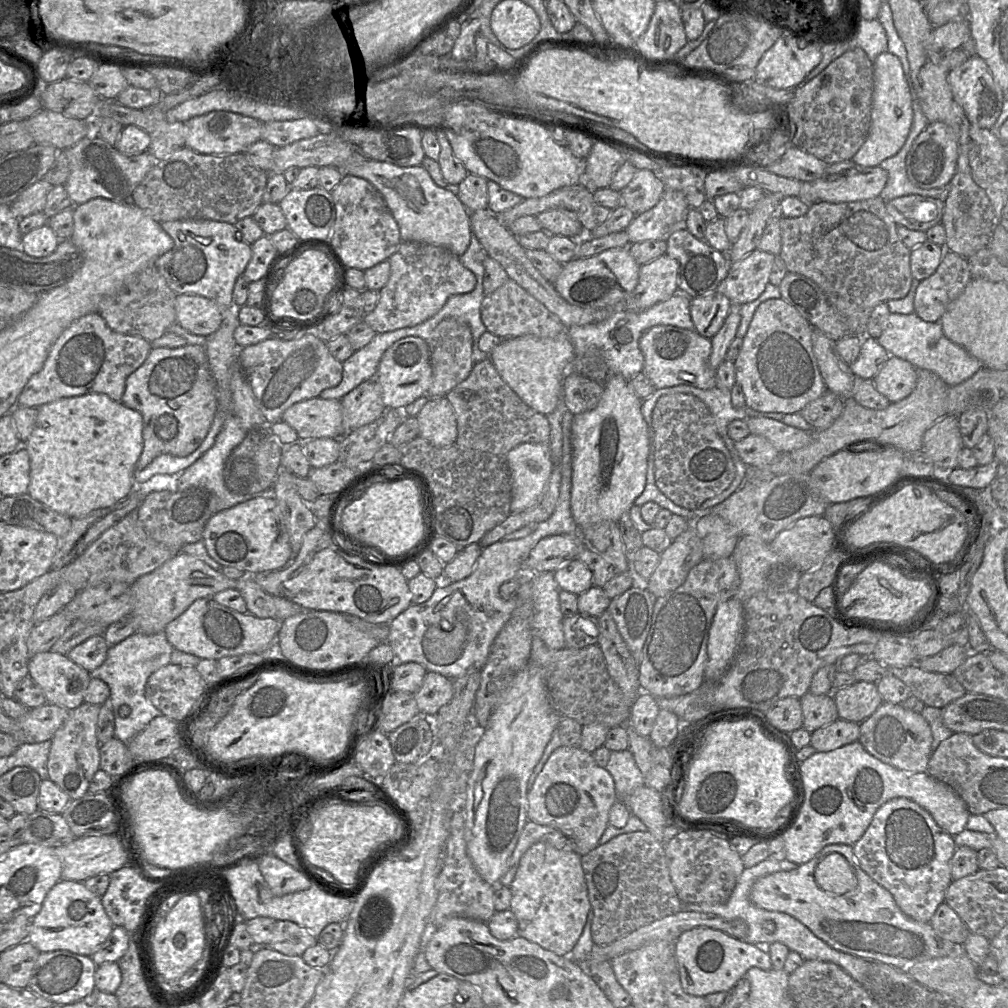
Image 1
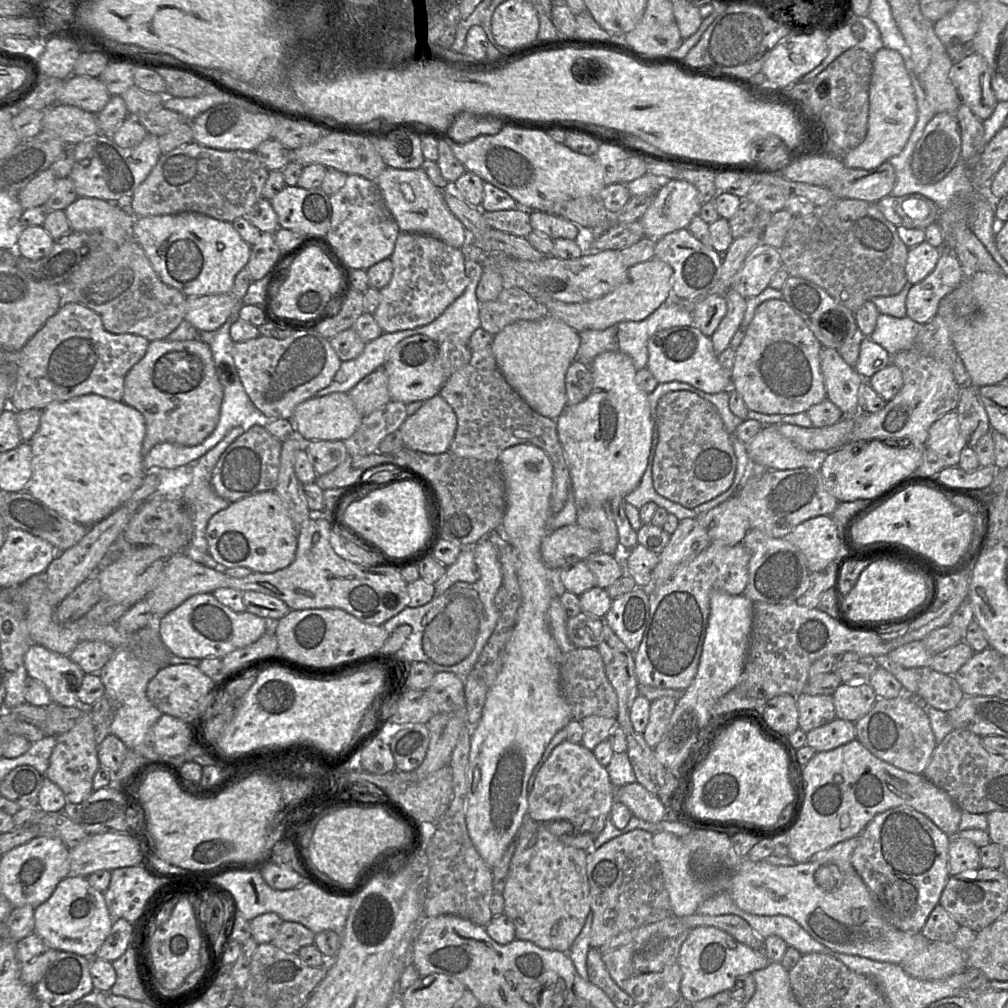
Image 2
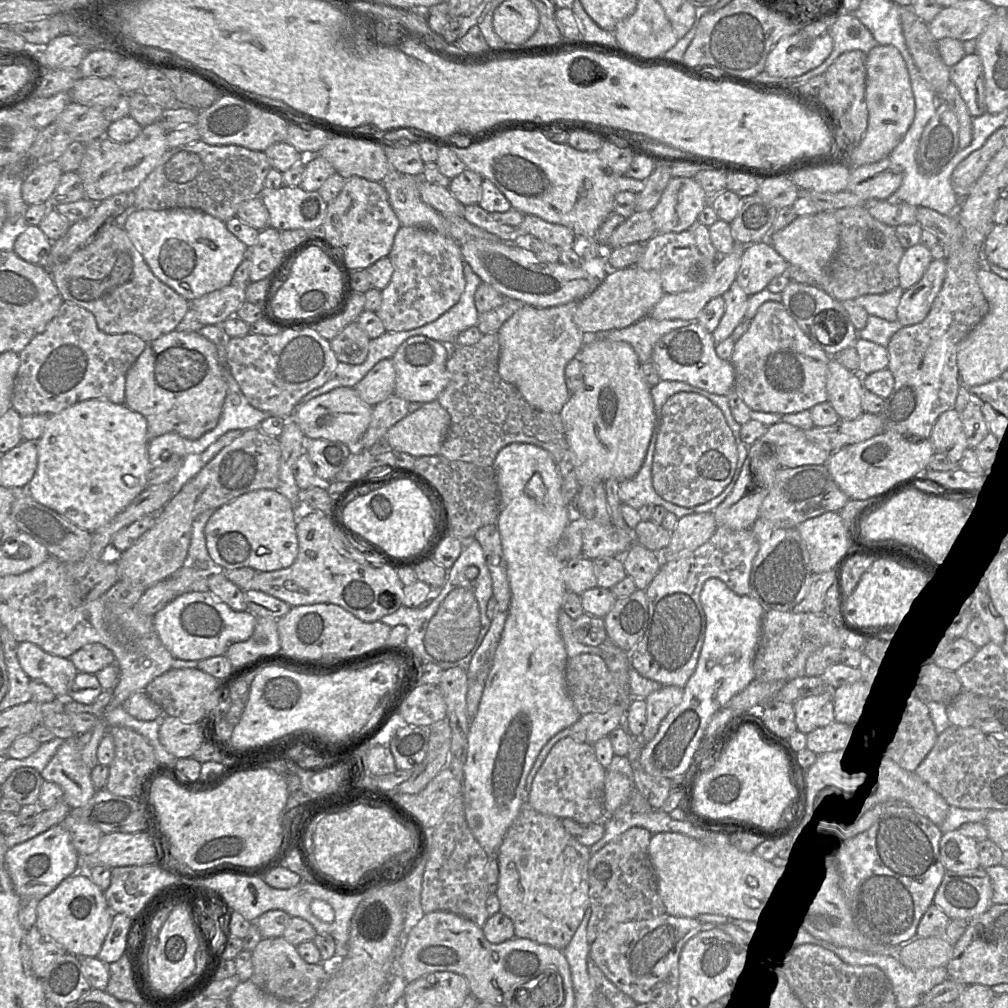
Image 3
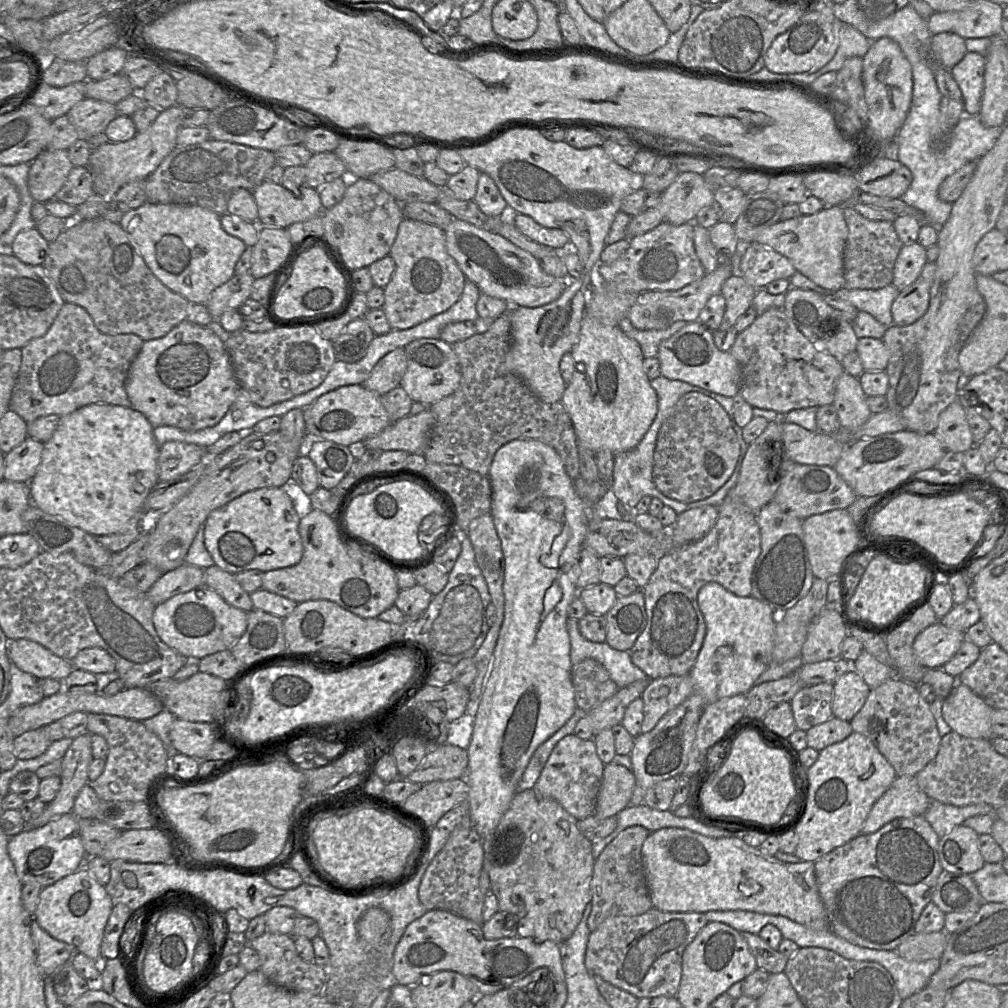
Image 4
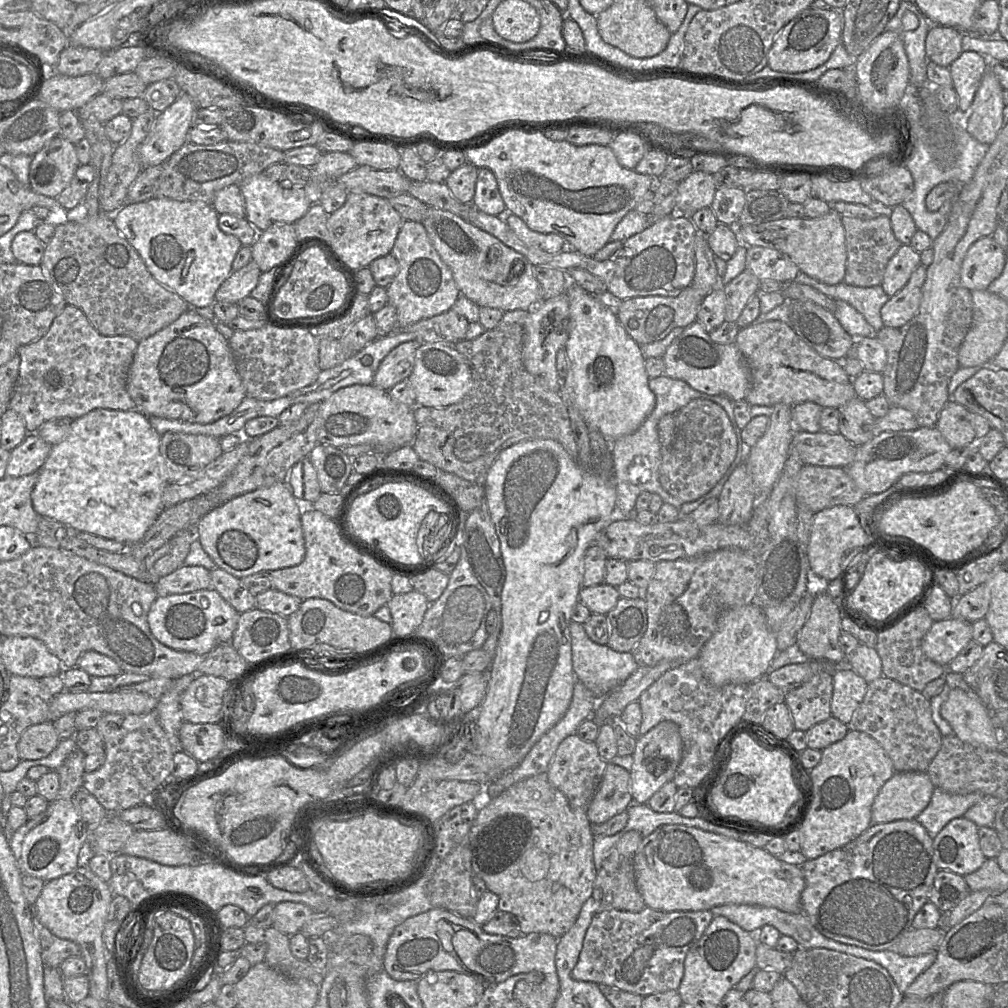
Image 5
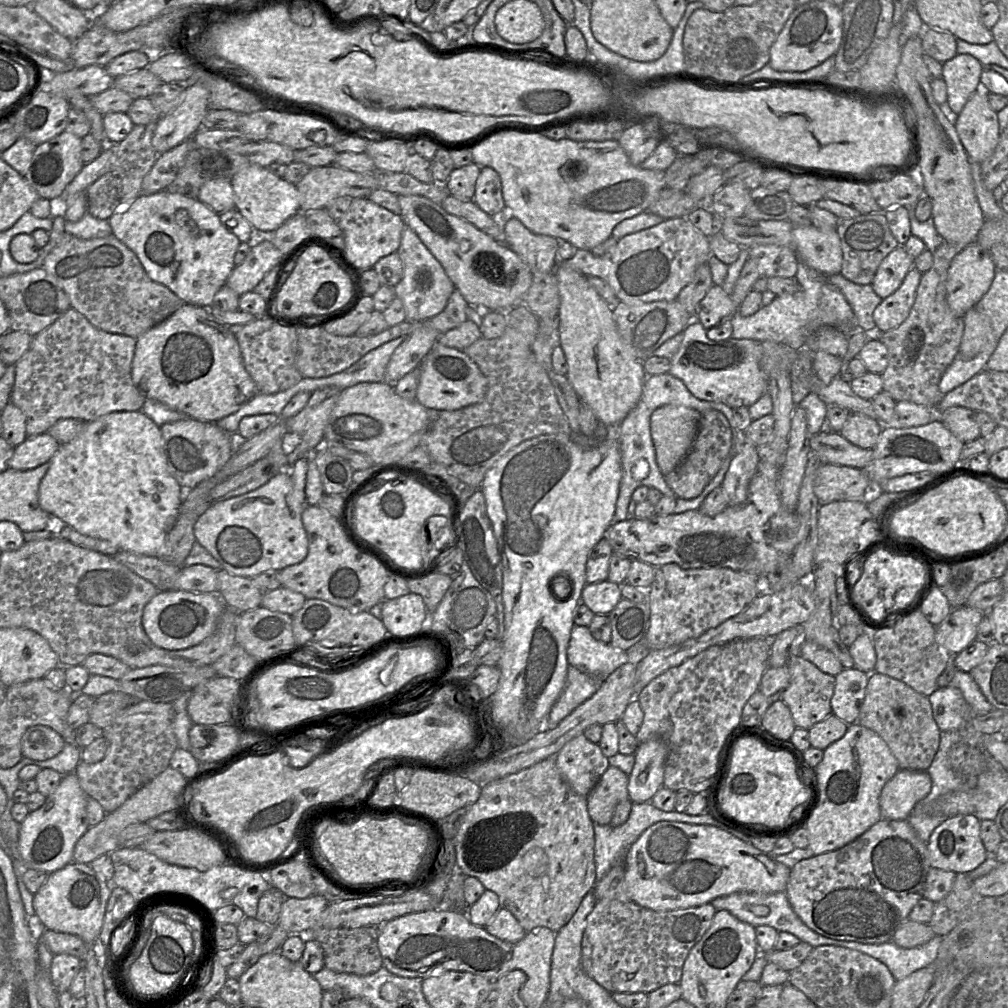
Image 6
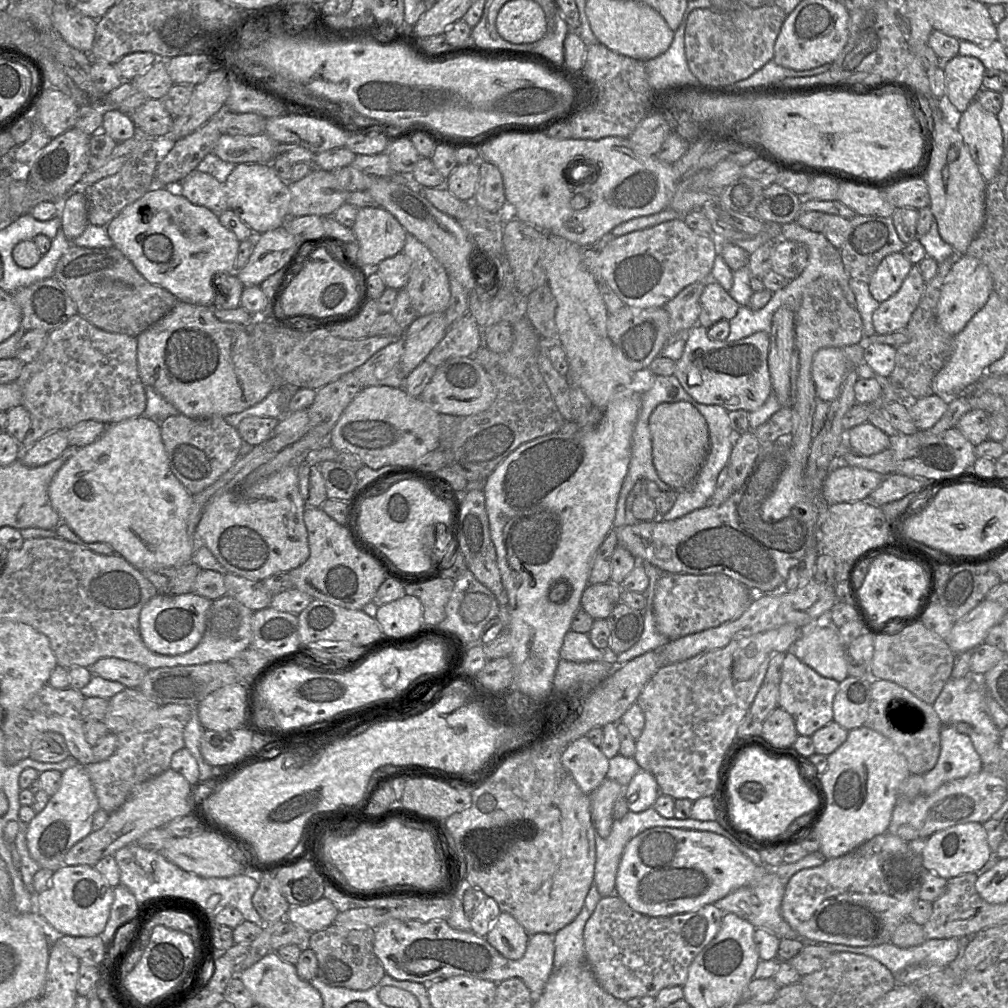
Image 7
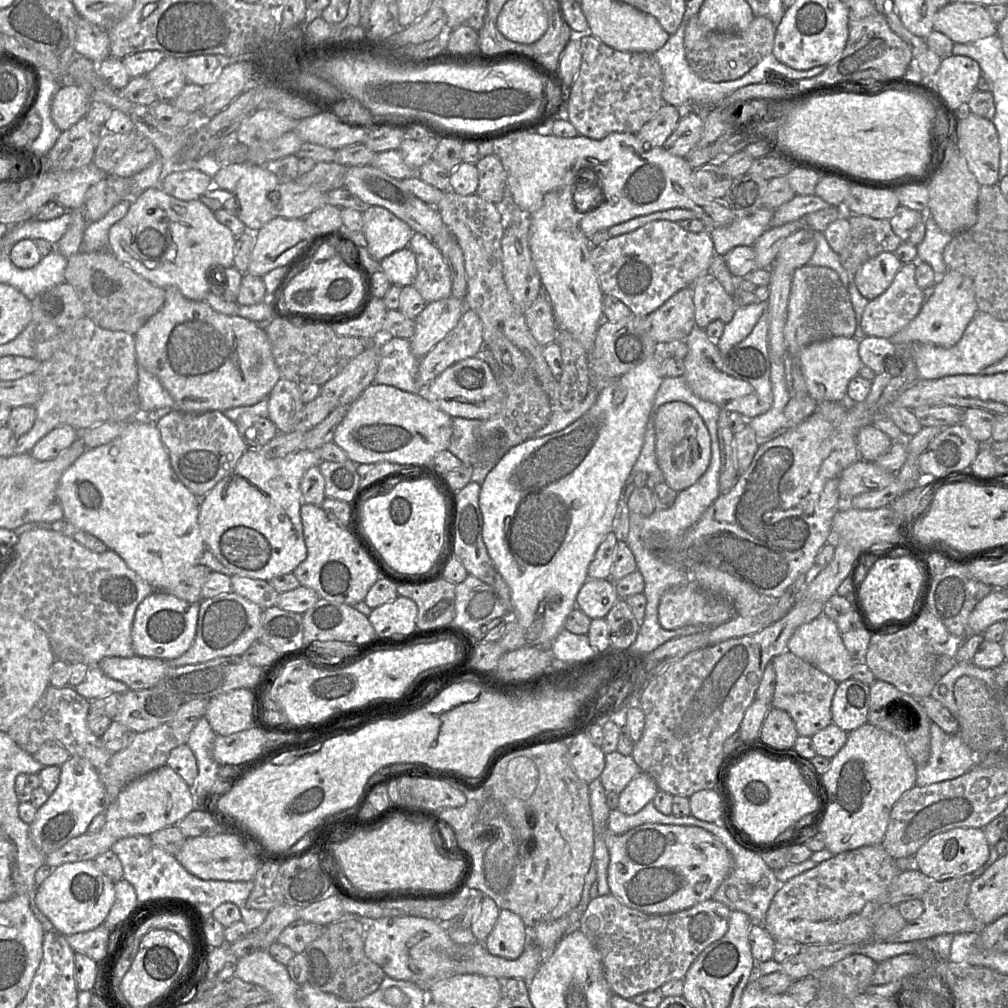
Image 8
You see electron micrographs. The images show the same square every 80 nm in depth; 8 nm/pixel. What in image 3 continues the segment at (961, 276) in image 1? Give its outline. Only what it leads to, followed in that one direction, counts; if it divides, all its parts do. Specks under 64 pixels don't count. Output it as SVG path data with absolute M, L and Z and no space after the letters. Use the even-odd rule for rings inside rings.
M944 258L931 261L921 280L906 289L897 306L897 321L903 327L923 321L942 288L946 275Z

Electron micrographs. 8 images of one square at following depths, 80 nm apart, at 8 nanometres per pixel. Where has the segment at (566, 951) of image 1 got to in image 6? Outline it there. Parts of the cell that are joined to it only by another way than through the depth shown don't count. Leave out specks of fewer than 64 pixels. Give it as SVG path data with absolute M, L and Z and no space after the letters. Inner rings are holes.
M550 758L517 773L495 780L486 786L481 786L479 799L474 804L465 807L466 814L463 816L458 831L453 838L458 867L467 877L477 878L486 890L496 893L500 908L511 912L526 932L531 932L538 927L545 927L557 933L570 921L583 898L589 891L593 890L596 883L593 822L587 811L586 797L580 796L569 786L560 774L554 758Z

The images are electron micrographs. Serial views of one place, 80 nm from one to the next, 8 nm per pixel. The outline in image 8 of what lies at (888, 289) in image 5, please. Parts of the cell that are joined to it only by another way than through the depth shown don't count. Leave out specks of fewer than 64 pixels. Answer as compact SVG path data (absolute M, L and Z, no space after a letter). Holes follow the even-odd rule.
M882 252L865 262L853 274L861 295L869 301L880 296L889 288L902 265L894 252Z

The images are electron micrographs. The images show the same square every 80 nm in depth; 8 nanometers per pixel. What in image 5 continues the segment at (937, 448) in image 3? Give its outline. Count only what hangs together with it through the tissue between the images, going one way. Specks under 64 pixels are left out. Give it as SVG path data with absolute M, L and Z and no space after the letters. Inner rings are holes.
M952 400L939 413L936 428L952 449L977 443L969 414L970 411L963 405Z

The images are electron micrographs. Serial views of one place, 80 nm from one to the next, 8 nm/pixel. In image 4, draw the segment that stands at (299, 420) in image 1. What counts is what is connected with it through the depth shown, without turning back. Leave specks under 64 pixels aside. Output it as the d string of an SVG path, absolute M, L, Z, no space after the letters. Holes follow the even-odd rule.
M363 385L342 386L320 396L304 409L304 421L307 445L311 439L324 439L354 449L392 423L382 403L382 395Z

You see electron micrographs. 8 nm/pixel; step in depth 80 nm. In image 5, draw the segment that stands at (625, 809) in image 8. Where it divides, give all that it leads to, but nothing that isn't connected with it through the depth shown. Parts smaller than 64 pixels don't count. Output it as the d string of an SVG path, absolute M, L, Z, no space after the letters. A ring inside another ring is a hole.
M662 721L649 732L636 739L632 769L630 771L630 793L633 803L644 804L666 782L673 779L682 757L682 740L677 724Z

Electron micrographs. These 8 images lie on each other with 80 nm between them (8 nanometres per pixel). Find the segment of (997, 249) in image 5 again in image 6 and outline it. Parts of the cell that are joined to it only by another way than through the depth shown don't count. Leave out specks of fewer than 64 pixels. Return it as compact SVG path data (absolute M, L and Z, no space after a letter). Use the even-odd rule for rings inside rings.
M977 242L962 249L952 260L946 281L947 303L953 313L964 317L988 292L997 272L990 252L984 251Z

